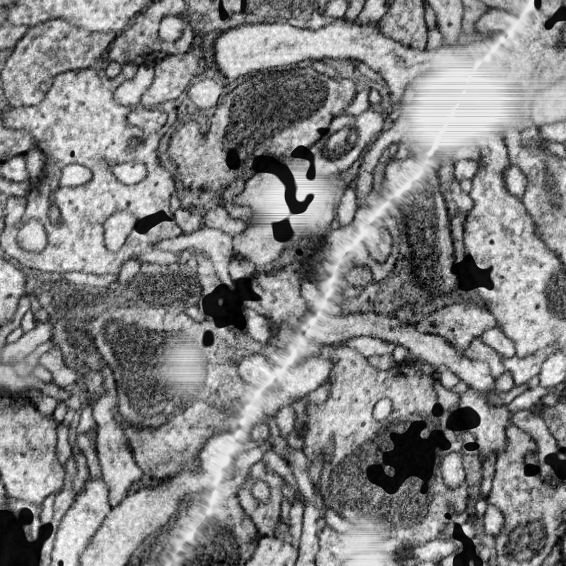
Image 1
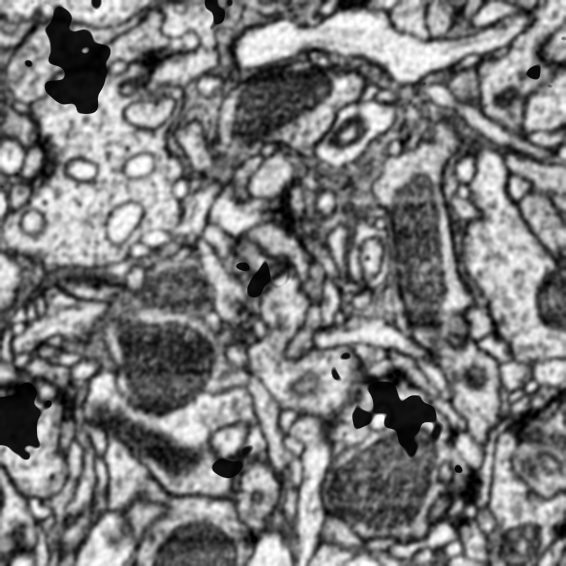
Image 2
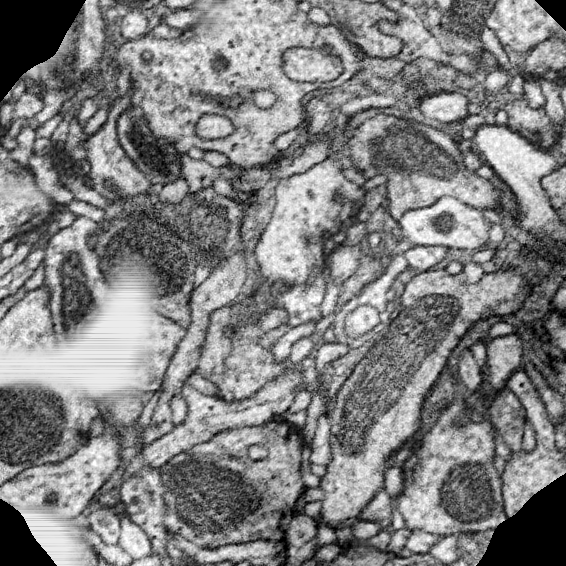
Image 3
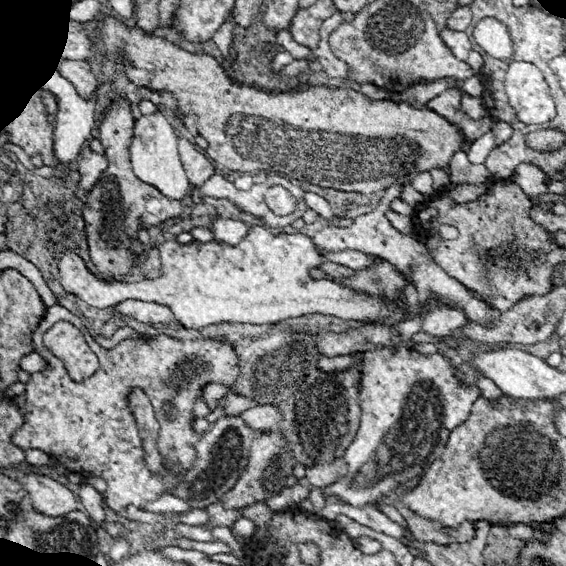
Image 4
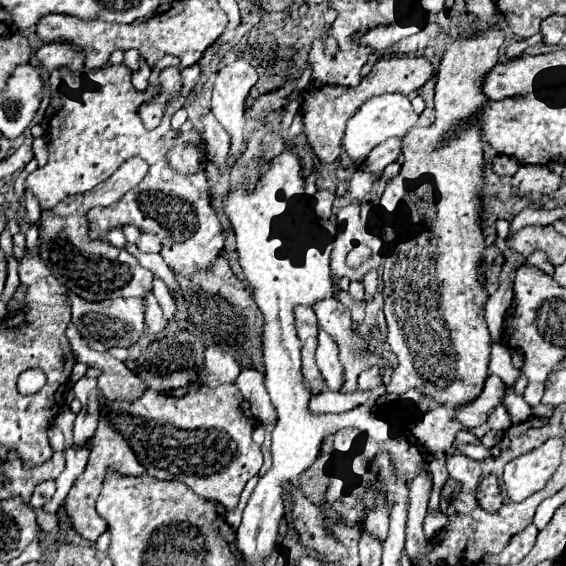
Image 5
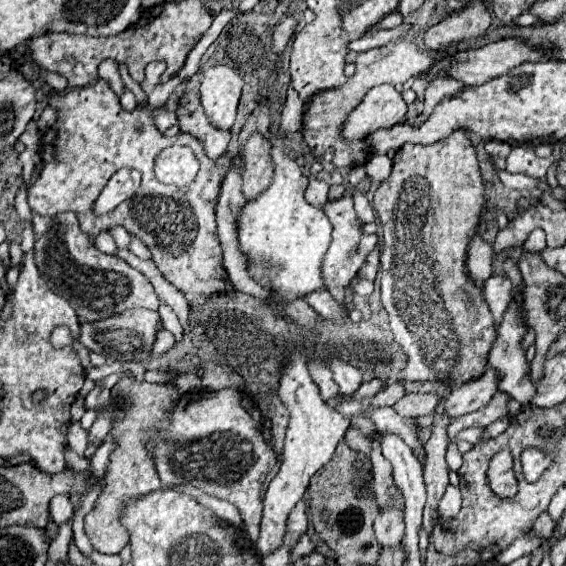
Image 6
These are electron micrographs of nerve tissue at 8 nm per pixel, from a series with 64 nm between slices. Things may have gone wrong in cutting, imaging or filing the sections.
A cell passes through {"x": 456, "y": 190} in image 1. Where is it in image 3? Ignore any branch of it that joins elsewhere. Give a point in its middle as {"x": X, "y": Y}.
{"x": 470, "y": 374}

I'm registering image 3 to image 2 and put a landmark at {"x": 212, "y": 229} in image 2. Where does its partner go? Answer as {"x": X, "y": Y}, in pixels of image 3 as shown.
{"x": 270, "y": 195}

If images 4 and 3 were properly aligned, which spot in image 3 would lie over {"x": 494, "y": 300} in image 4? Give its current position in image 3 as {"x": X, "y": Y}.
{"x": 178, "y": 467}

